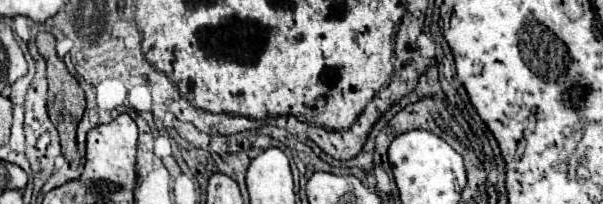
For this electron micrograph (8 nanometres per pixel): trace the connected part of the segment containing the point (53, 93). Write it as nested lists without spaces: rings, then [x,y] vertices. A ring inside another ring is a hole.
[[[42,32],[42,34],[36,36],[38,52],[46,60],[46,68],[48,68],[48,112],[50,112],[50,120],[58,128],[64,158],[68,160],[70,168],[76,168],[80,164],[80,154],[78,154],[78,148],[76,148],[76,126],[78,126],[78,122],[80,122],[80,118],[84,114],[86,98],[84,98],[84,90],[80,88],[76,78],[68,72],[62,58],[58,58],[58,54],[54,50],[54,42],[56,40],[54,40],[54,36],[50,32]]]

